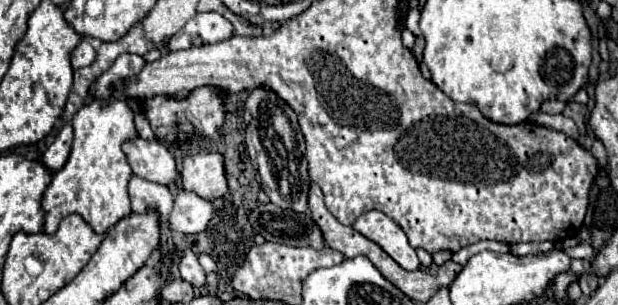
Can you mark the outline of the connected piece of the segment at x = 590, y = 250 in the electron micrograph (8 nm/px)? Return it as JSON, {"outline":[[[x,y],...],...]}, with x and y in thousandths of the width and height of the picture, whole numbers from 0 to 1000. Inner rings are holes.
{"outline":[[[901,793],[901,813],[908,813],[911,826],[917,826],[924,846],[947,846],[947,852],[956,852],[956,846],[963,846],[963,833],[966,833],[966,820],[963,820],[956,800],[940,800],[940,807],[930,807],[930,813],[914,820],[914,813],[908,807],[908,793]]]}

